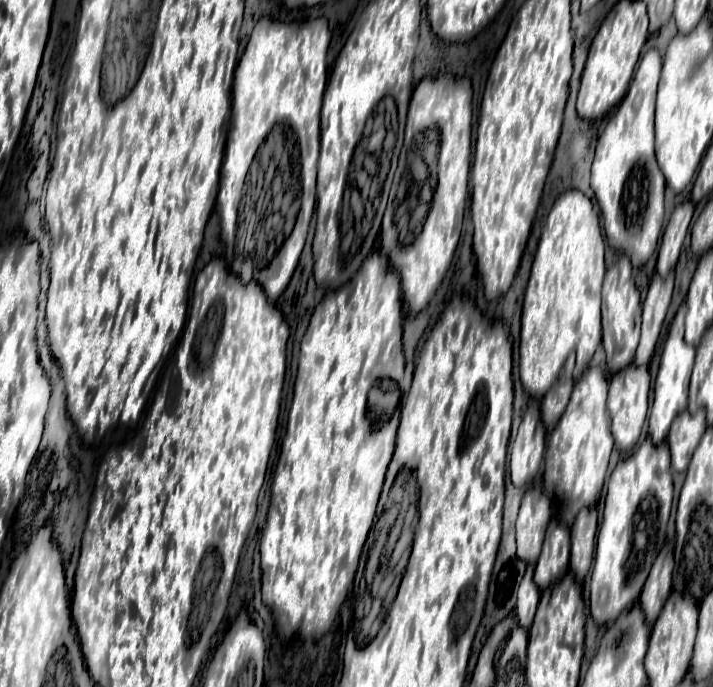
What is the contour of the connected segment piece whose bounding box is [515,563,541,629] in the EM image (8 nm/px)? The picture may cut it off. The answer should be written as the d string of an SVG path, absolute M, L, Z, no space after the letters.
M529 563L527 569L525 569L525 575L519 583L517 609L515 609L517 621L525 629L529 629L529 623L533 623L533 615L535 615L535 609L537 609L537 603L539 603L539 595L541 595L541 591L533 581L533 565Z

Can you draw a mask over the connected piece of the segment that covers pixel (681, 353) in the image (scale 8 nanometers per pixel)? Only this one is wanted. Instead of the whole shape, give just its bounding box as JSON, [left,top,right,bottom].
[649,303,695,443]

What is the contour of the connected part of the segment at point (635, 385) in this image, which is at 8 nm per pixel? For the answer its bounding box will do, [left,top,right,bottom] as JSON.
[607,365,649,451]

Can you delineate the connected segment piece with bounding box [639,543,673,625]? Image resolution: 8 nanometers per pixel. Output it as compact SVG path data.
M665 543L651 565L643 593L639 597L639 603L651 625L653 619L657 619L657 611L661 611L661 603L665 603L665 595L669 595L671 591L671 571L673 571L673 549L669 543Z

